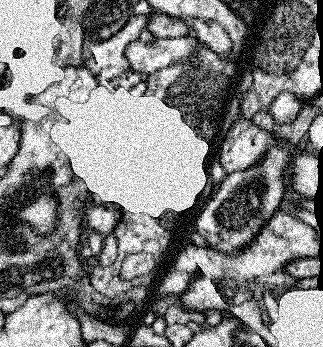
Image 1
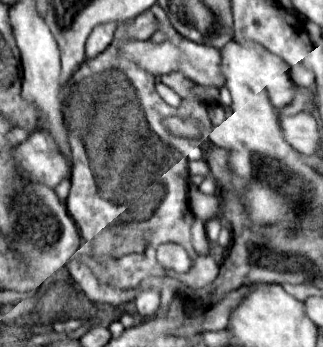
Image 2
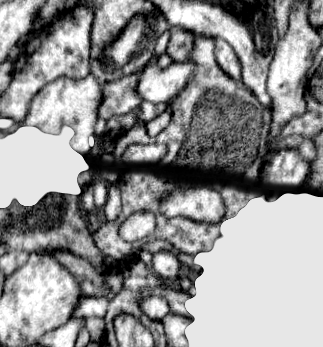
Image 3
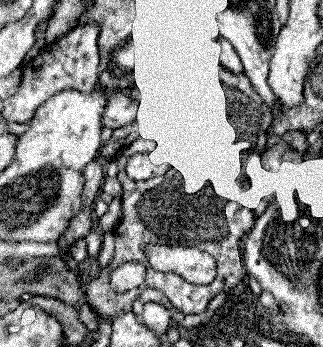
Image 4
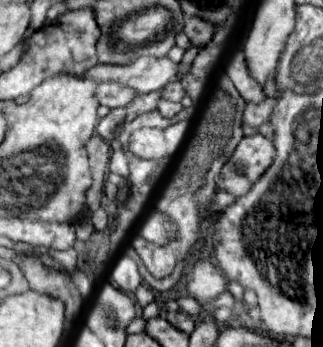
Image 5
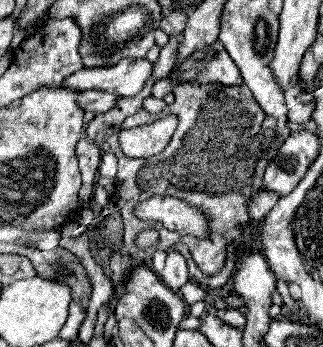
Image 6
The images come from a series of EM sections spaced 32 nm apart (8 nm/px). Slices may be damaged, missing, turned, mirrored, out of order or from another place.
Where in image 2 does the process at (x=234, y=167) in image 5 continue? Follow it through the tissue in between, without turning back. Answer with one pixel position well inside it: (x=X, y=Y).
(x=38, y=157)

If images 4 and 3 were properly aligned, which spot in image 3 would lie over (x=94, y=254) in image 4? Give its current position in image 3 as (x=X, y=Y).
(x=102, y=203)

